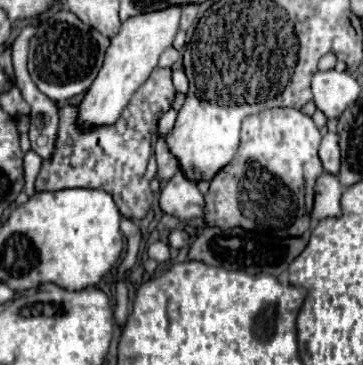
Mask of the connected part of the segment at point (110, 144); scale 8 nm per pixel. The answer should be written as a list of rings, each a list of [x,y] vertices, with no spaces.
[[[155,68],[147,82],[133,94],[131,102],[115,124],[81,128],[77,124],[79,104],[65,104],[59,108],[59,132],[55,152],[45,158],[35,180],[35,190],[65,190],[65,188],[99,188],[113,196],[121,216],[141,220],[153,202],[149,184],[141,184],[147,162],[153,154],[153,138],[157,136],[157,122],[175,100],[171,82],[171,68]]]

